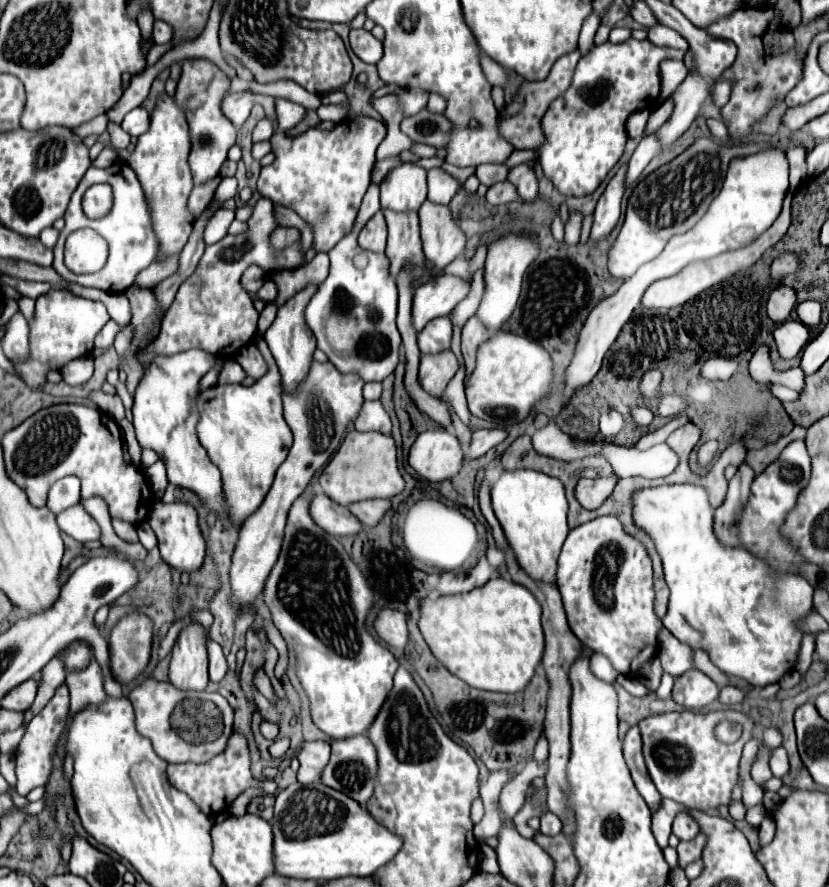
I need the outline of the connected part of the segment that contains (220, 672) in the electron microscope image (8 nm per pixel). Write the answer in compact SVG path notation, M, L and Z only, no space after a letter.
M208 640L206 648L208 648L208 660L210 660L210 680L220 682L226 674L226 658L222 654L222 648L214 640Z

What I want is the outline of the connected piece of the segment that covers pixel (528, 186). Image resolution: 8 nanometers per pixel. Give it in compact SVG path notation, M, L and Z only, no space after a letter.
M520 164L520 166L512 168L508 172L508 182L516 186L522 202L534 204L538 200L538 182L536 182L536 176L534 176L532 168L528 168L526 164Z

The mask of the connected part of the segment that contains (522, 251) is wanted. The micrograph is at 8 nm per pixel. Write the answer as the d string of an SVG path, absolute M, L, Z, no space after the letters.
M506 236L496 240L490 248L488 248L488 256L486 256L486 268L484 268L484 282L486 282L486 290L482 296L482 302L476 310L476 318L490 330L490 332L498 332L510 318L512 312L516 310L518 298L520 298L520 288L522 288L522 278L526 268L530 266L530 262L538 256L538 244L534 242L532 236Z

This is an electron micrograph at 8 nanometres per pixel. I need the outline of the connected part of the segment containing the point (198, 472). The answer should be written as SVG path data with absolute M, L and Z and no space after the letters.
M188 350L174 356L156 358L144 372L142 382L136 388L132 406L132 424L136 428L136 440L142 448L152 448L164 462L168 470L168 482L180 488L190 488L204 504L208 512L224 522L226 528L236 528L230 506L222 490L220 470L208 458L208 452L196 438L196 396L200 378L216 366L216 356L204 350Z

